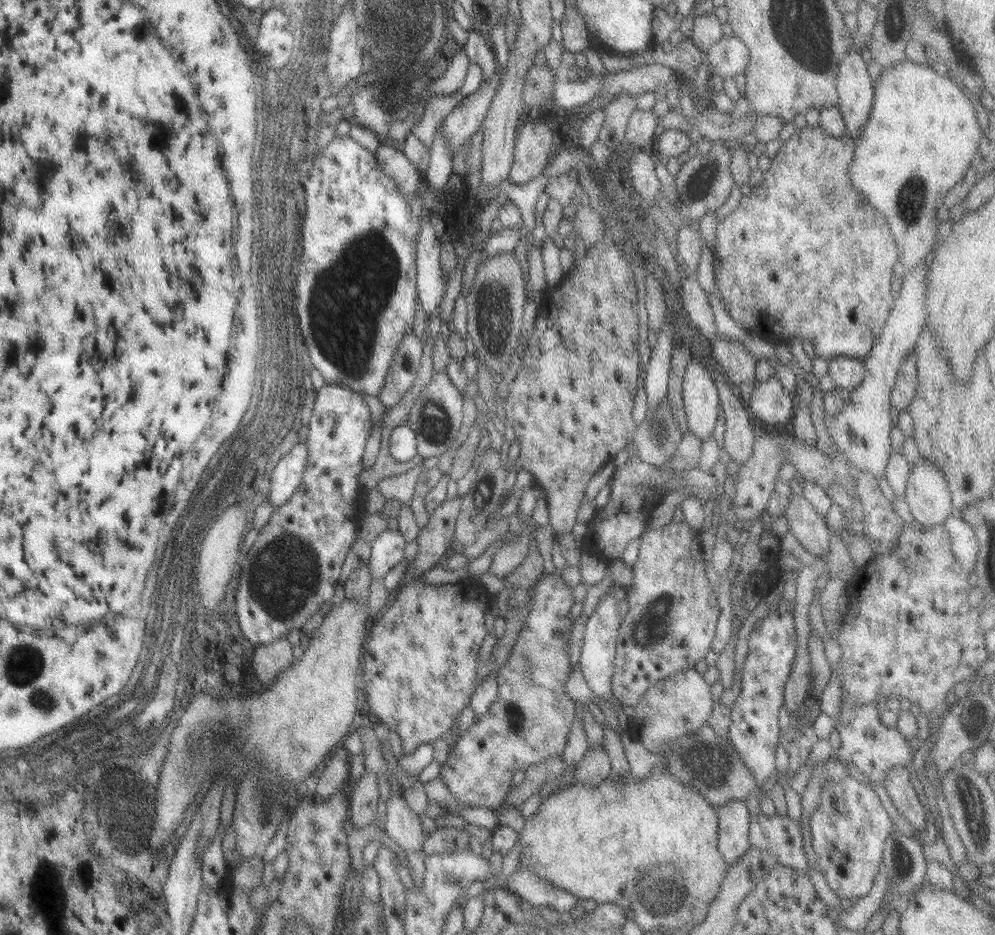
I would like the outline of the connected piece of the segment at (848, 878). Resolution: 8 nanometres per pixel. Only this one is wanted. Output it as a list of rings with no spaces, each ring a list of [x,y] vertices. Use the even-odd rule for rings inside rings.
[[[853,774],[835,783],[825,783],[821,787],[819,804],[811,812],[807,828],[809,828],[809,844],[817,856],[817,864],[827,886],[839,899],[847,898],[853,902],[865,895],[873,885],[875,873],[879,863],[882,862],[883,843],[896,827],[883,809],[877,795],[873,793],[871,784]]]

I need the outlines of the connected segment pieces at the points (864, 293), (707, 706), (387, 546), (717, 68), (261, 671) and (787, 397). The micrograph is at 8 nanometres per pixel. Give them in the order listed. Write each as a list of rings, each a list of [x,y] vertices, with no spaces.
[[[802,127],[788,140],[780,142],[779,149],[771,159],[769,167],[763,171],[761,181],[748,189],[745,189],[739,204],[727,216],[718,220],[715,227],[715,240],[713,240],[711,252],[711,265],[717,295],[729,316],[750,334],[757,335],[761,339],[775,340],[776,338],[799,337],[811,342],[815,357],[832,359],[836,356],[846,356],[862,361],[866,358],[873,342],[881,332],[883,323],[888,317],[895,297],[891,291],[891,274],[897,271],[897,247],[889,232],[887,221],[883,215],[875,212],[875,209],[866,203],[866,200],[851,186],[847,178],[847,163],[853,157],[854,142],[847,136],[833,137],[826,134],[820,127]]]
[[[694,668],[683,669],[667,678],[649,685],[633,707],[633,719],[629,720],[635,728],[637,742],[649,752],[659,753],[663,744],[694,733],[705,725],[711,711],[711,693],[703,678]]]
[[[386,528],[370,545],[371,556],[366,563],[369,567],[369,578],[382,581],[388,570],[402,560],[406,543],[397,531]]]
[[[723,35],[711,43],[704,56],[709,61],[711,75],[717,74],[722,79],[743,73],[748,62],[747,48],[733,36]]]
[[[285,637],[273,639],[264,645],[256,645],[249,664],[256,679],[263,685],[271,685],[277,674],[292,663],[291,647],[292,644]]]
[[[774,375],[765,381],[754,380],[747,408],[765,424],[781,424],[792,415],[793,400],[792,394],[781,385],[781,379]]]

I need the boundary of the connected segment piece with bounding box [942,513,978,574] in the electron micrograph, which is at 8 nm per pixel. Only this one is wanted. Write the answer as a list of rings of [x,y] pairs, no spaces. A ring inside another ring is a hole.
[[[950,514],[942,526],[948,535],[950,550],[961,569],[969,574],[974,570],[978,545],[973,530],[959,517]]]

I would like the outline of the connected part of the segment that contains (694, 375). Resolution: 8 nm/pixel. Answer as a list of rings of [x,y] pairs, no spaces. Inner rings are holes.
[[[696,361],[685,366],[682,374],[682,404],[687,428],[700,441],[713,434],[719,413],[719,398],[715,384],[705,368]]]

